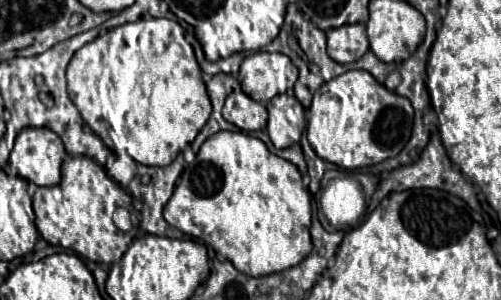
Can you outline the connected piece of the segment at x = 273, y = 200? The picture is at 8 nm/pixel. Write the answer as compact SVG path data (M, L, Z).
M218 131L216 135L212 135L198 151L196 155L196 161L190 163L186 167L186 171L180 175L180 181L174 189L174 195L170 197L170 203L166 203L164 207L164 219L180 229L186 236L194 239L202 239L206 245L210 245L216 253L216 258L219 261L230 261L234 263L234 267L238 267L238 271L250 275L250 277L262 277L262 275L270 275L270 273L278 273L278 271L284 271L288 267L294 267L298 265L310 251L312 251L312 241L310 241L310 217L312 217L312 205L310 205L310 193L306 191L306 187L302 185L302 177L300 177L300 171L286 159L280 159L278 155L272 155L268 151L268 147L251 136L249 133L243 131Z

